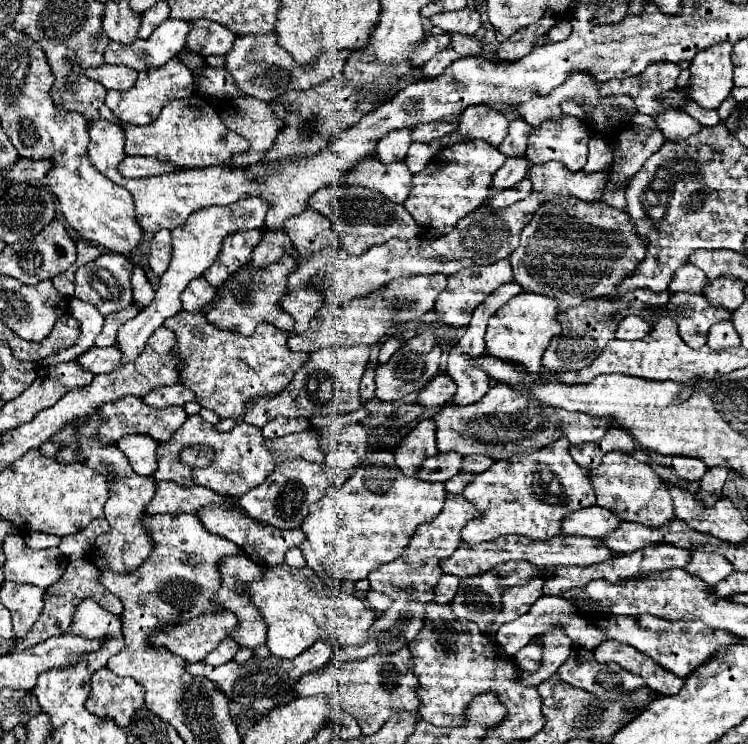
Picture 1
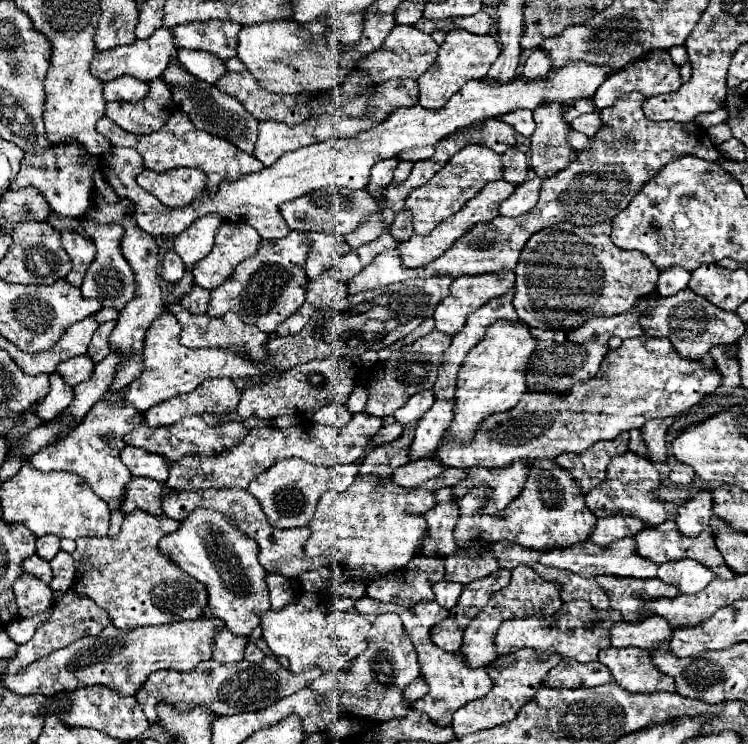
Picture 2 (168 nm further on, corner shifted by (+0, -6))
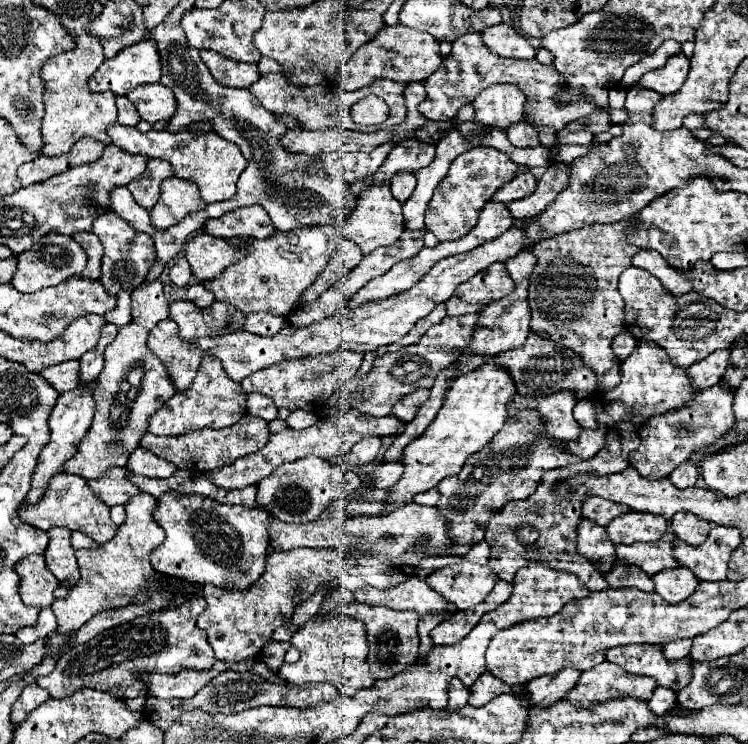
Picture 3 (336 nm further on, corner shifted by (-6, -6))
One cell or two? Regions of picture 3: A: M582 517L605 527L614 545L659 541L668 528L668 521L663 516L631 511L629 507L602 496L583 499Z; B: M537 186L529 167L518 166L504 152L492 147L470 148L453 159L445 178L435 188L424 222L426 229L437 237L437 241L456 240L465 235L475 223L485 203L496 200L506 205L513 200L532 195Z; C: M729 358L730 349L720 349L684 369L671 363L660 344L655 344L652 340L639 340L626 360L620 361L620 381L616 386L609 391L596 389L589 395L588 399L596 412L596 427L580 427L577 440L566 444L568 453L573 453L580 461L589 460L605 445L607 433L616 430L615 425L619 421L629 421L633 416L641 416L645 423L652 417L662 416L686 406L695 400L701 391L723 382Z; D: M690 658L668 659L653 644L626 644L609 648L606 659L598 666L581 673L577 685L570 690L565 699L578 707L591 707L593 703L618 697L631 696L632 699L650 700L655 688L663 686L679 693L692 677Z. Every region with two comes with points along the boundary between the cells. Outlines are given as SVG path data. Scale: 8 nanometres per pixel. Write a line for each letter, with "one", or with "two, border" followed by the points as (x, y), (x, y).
A: two, border (631, 511), (617, 515), (605, 527)
B: two, border (519, 166), (515, 175), (491, 197), (492, 199)
C: two, border (686, 369), (686, 374), (700, 391)
D: two, border (606, 659), (620, 665), (630, 674), (651, 677), (658, 686)

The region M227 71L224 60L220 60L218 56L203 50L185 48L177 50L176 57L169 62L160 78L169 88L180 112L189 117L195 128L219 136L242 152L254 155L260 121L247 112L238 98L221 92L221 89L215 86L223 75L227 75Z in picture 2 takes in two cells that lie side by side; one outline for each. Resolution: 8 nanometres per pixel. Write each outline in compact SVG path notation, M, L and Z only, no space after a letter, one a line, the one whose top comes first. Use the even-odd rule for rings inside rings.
M188 48L178 49L176 58L190 74L208 84L215 85L223 75L227 75L228 69L224 60L220 60L218 56L211 55L209 52Z
M176 57L169 62L160 78L164 80L169 88L172 99L180 112L189 117L195 128L209 132L209 134L214 136L219 136L219 138L231 142L242 152L254 155L260 121L257 120L256 116L252 116L252 114L247 112L247 109L239 102L238 98L221 92L221 89L215 85L197 79L182 64L179 64Z

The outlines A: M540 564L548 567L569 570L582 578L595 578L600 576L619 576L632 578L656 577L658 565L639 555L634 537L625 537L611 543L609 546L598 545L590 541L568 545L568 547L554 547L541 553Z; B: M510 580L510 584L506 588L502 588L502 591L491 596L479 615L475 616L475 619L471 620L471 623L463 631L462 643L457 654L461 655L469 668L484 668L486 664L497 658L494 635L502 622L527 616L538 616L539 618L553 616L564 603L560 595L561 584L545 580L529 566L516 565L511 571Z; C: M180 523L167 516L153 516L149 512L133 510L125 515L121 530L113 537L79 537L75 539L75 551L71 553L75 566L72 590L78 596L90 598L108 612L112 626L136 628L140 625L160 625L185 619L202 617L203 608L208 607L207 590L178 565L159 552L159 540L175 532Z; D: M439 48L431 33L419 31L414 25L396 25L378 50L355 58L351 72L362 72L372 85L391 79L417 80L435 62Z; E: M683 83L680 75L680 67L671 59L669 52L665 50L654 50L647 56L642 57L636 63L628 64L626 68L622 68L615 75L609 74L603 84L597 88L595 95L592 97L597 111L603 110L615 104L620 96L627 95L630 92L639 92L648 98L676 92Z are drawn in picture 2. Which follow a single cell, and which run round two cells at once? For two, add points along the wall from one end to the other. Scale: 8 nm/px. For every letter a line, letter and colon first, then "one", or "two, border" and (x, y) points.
A: one
B: one
C: one
D: one
E: one

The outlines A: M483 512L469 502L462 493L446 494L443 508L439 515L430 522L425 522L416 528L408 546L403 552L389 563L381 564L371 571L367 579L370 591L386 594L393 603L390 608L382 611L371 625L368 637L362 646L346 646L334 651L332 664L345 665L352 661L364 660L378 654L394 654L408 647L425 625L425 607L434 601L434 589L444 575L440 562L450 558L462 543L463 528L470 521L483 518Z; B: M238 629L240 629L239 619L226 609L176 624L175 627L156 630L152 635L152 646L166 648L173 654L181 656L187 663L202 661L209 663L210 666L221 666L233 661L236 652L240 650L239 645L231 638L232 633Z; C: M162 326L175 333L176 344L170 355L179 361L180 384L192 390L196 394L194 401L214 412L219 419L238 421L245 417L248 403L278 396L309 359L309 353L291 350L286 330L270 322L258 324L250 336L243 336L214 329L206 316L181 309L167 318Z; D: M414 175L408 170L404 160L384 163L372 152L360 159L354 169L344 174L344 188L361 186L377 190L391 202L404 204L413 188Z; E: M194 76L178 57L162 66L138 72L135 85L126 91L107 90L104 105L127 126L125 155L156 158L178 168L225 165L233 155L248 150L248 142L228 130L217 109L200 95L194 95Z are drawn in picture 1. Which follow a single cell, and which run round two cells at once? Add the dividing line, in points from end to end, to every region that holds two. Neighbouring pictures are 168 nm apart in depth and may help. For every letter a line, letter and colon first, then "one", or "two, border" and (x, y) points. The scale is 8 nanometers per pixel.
A: one
B: two, border (230, 637), (225, 637), (202, 661)
C: one
D: one
E: two, border (193, 95), (171, 99), (153, 121), (139, 126), (131, 125)

